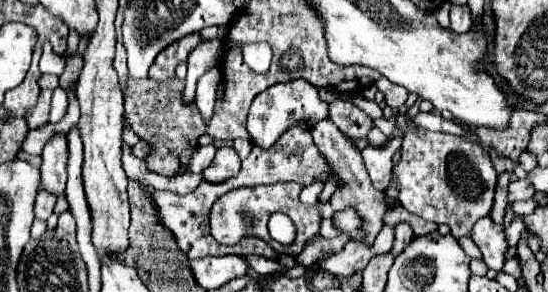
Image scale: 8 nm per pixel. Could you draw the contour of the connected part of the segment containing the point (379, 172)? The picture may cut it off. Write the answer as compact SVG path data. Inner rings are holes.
M400 138L390 140L380 148L368 145L362 152L371 182L380 192L384 192L389 186L393 167L392 156L398 150L398 144L400 144Z

